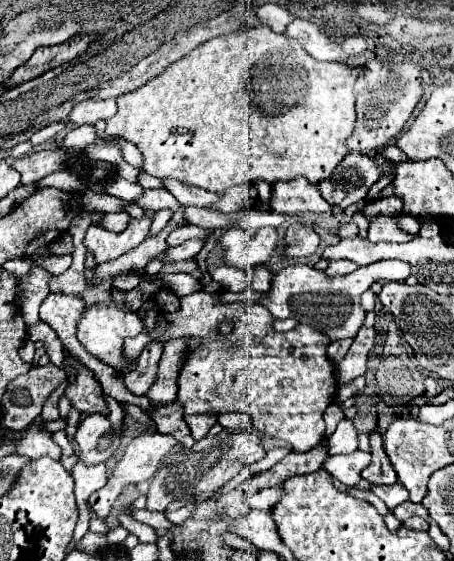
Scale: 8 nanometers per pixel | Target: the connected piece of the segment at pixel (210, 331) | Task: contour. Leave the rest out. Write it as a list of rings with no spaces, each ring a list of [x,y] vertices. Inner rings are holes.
[[[207,291],[181,297],[181,309],[177,313],[161,313],[157,321],[159,325],[153,333],[141,331],[137,339],[125,341],[125,353],[137,357],[151,339],[165,343],[175,337],[201,337],[203,345],[187,357],[179,373],[177,403],[183,405],[185,415],[247,413],[266,451],[286,446],[284,441],[293,451],[309,451],[321,443],[325,437],[323,413],[337,395],[335,369],[327,357],[331,339],[325,333],[311,325],[297,325],[287,333],[277,333],[263,305],[223,305],[219,303],[219,293]],[[225,319],[233,319],[233,331],[219,335],[217,325]]]

